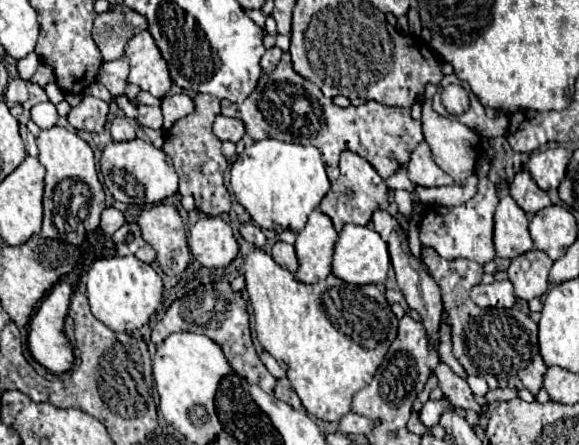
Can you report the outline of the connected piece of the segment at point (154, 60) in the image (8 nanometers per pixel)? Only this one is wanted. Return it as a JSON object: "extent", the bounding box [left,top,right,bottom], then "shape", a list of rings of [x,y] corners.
{"extent":[125,31,173,99],"shape":[[[147,31],[137,33],[127,41],[125,57],[131,67],[127,77],[129,83],[159,99],[163,99],[169,93],[173,83],[169,79],[167,63]]]}

